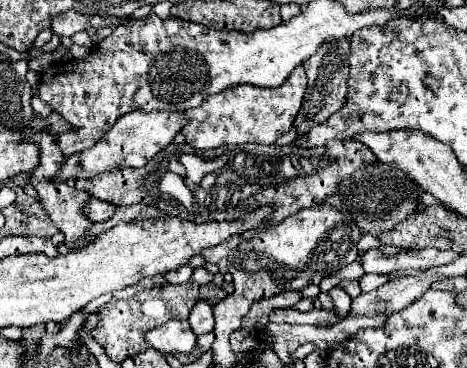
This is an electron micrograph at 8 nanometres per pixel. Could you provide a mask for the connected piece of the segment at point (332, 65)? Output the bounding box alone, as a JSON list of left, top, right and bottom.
[296,39,350,135]

